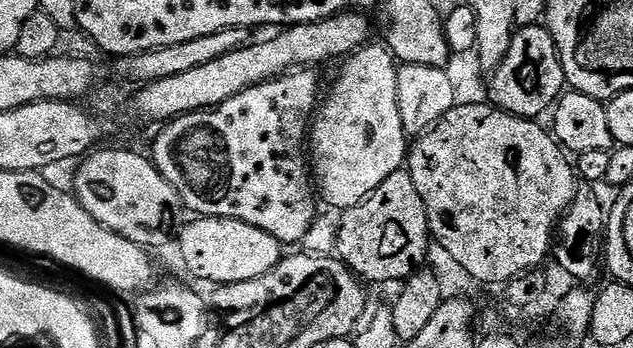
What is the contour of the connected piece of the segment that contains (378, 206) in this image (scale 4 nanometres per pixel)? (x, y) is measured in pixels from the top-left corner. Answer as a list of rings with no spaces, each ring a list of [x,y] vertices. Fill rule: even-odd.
[[[401,171],[390,175],[390,179],[386,179],[386,183],[379,185],[364,204],[347,210],[341,217],[344,218],[339,218],[338,221],[335,252],[339,260],[343,261],[357,278],[365,282],[397,281],[400,283],[423,266],[420,264],[428,253],[428,241],[430,242],[428,216],[418,195],[418,187],[414,187],[412,176],[408,172]]]

